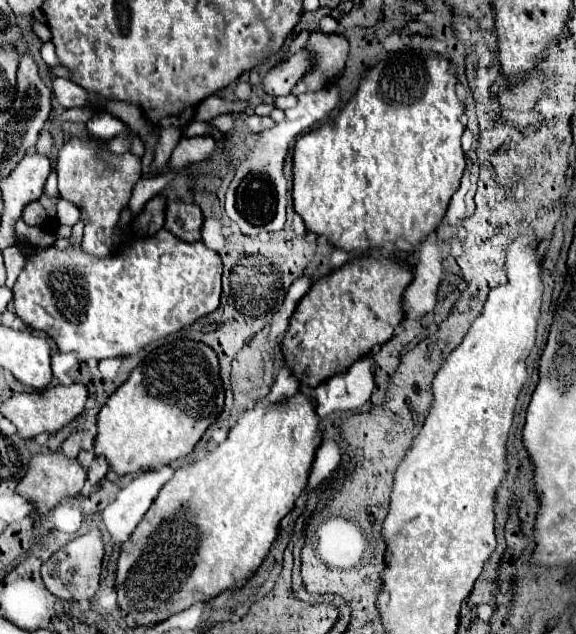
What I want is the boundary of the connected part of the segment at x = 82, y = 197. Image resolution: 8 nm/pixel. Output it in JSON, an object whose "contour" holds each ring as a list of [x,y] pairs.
{"contour":[[[70,139],[58,151],[56,157],[56,175],[60,197],[74,203],[80,209],[80,217],[84,223],[84,241],[82,249],[86,253],[108,257],[116,247],[116,225],[122,209],[128,205],[134,185],[140,181],[142,165],[140,159],[132,153],[116,155],[108,151],[106,143],[98,153],[96,139]]]}

